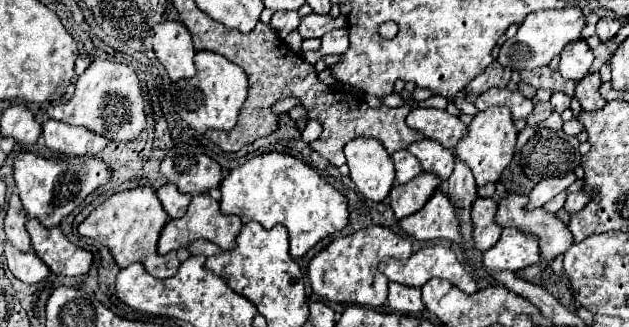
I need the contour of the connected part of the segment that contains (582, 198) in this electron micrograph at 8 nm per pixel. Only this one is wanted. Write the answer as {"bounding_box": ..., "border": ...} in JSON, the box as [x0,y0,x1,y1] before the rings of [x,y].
{"bounding_box":[563,191,591,215],"border":[[[585,191],[569,193],[567,199],[565,199],[565,205],[563,205],[563,211],[567,211],[569,215],[571,215],[571,213],[577,213],[577,211],[581,211],[581,209],[589,203],[589,199],[591,199],[591,195],[585,193]]]}

